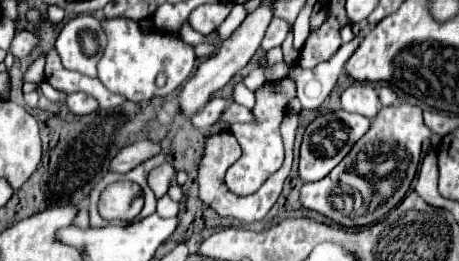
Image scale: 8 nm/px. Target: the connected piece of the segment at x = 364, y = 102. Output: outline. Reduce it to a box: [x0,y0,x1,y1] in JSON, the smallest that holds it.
[341,84,381,118]

